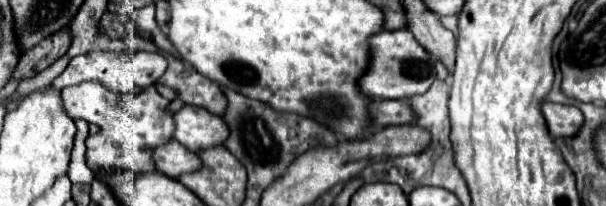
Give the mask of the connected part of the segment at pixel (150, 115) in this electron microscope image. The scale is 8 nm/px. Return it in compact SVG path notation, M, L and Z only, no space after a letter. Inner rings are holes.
M88 80L84 84L68 86L62 90L64 112L76 112L76 118L88 124L98 124L102 130L86 140L86 162L92 172L102 172L108 168L126 168L132 172L154 170L152 152L156 146L164 144L174 134L172 114L166 112L170 100L162 98L154 86L146 86L142 92L112 92L98 80Z

